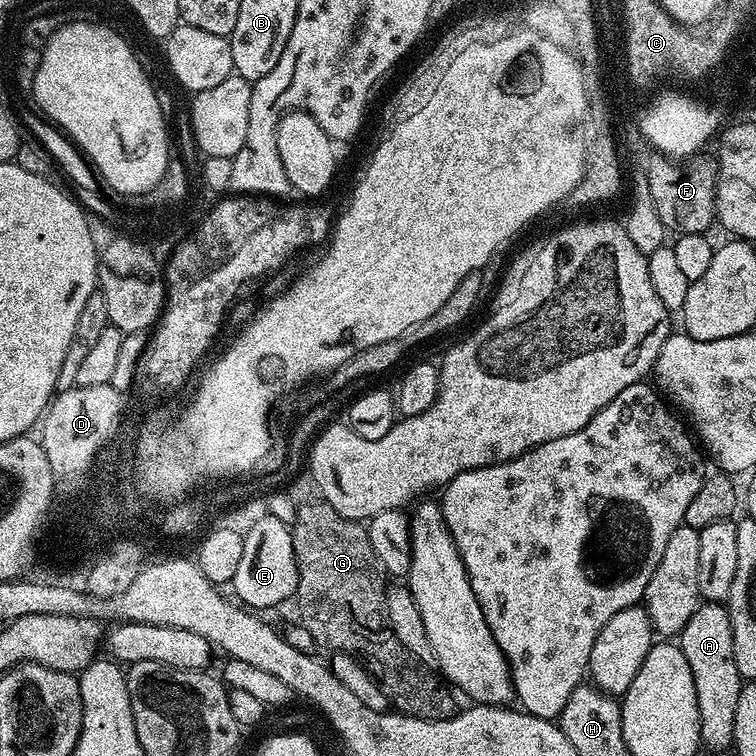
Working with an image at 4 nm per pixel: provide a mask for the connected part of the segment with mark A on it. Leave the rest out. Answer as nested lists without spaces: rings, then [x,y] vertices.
[[[701,602],[690,614],[690,622],[680,631],[678,643],[686,662],[690,662],[690,674],[694,674],[694,694],[698,694],[698,718],[700,719],[700,743],[712,752],[724,752],[733,747],[734,726],[738,714],[738,698],[742,677],[738,674],[738,662],[734,662],[734,630],[730,630],[730,614],[720,602]]]

